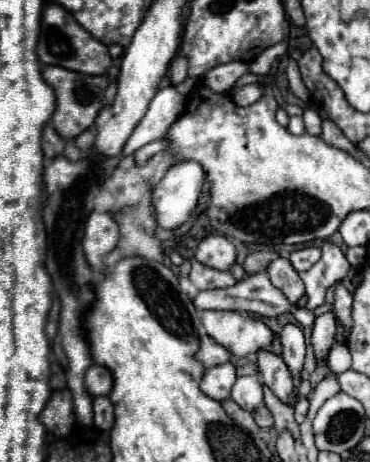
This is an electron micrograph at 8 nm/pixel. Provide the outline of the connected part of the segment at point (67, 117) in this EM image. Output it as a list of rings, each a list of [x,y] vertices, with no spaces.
[[[44,66],[42,76],[44,76],[46,84],[50,84],[54,88],[56,110],[52,114],[52,126],[58,130],[58,134],[62,134],[64,140],[76,138],[86,128],[94,126],[98,112],[104,108],[104,92],[110,84],[108,76],[104,76],[104,74],[102,76],[86,76],[86,74],[66,70],[62,66]]]

